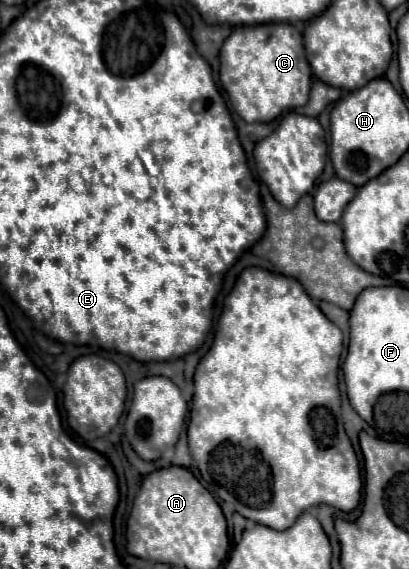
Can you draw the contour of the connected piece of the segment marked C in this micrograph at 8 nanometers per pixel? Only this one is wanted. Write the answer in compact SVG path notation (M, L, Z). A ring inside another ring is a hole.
M291 23L235 27L221 47L219 79L235 111L249 123L271 123L281 113L307 103L313 75L305 59L303 37Z

